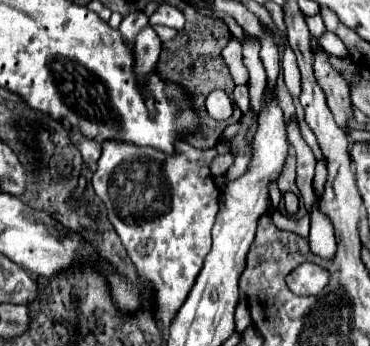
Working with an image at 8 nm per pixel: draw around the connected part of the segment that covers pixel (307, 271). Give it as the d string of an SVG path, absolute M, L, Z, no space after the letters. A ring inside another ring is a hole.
M303 262L287 276L287 286L297 296L319 294L329 284L329 272L313 262Z

